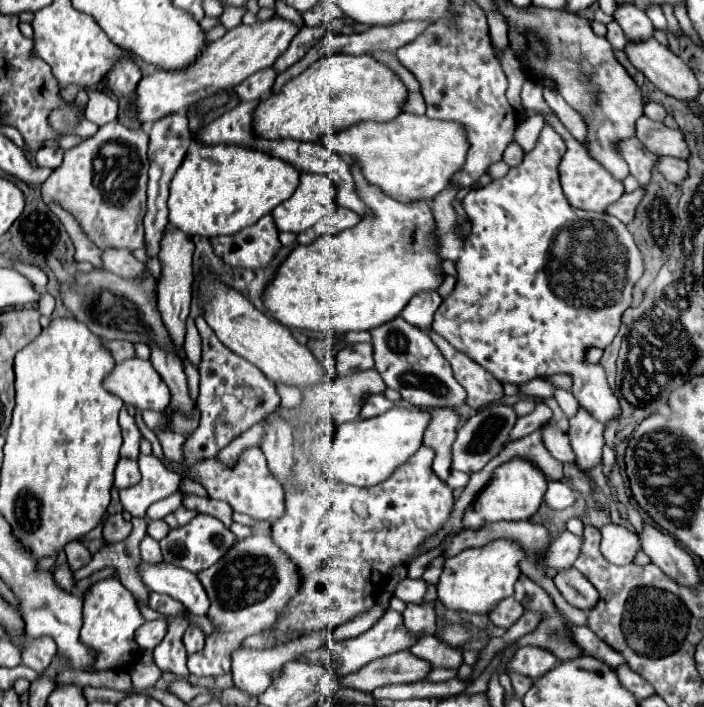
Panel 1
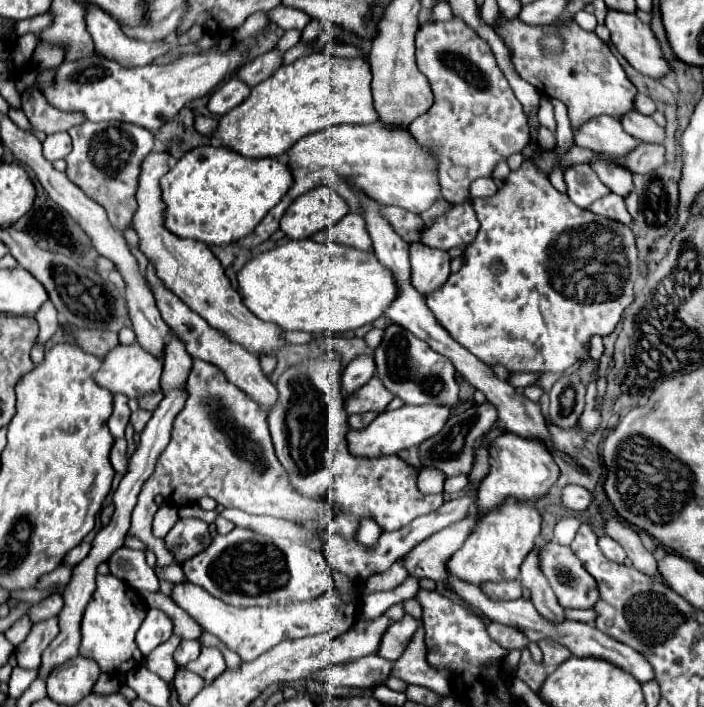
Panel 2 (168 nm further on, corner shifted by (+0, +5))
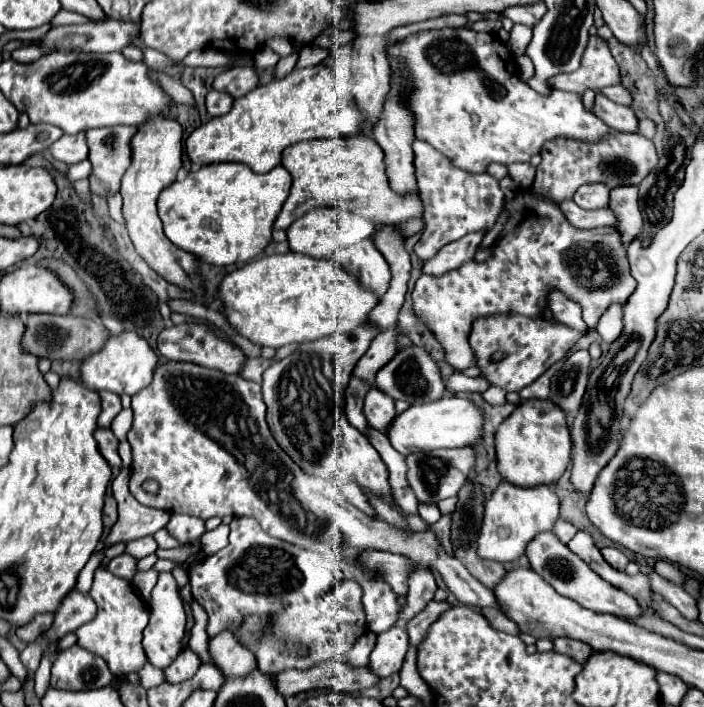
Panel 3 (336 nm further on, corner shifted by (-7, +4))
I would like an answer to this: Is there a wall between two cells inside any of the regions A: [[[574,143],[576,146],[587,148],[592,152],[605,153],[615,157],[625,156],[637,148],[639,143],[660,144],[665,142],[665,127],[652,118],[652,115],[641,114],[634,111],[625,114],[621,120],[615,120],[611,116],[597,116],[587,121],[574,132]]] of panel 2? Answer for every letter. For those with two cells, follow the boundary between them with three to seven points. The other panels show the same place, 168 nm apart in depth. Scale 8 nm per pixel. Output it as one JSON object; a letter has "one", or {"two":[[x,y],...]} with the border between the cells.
{"A":{"two":[[619,120],[621,126],[639,142]]}}

